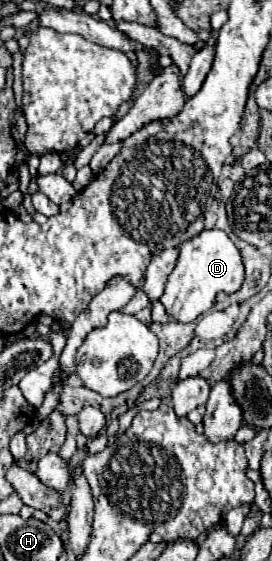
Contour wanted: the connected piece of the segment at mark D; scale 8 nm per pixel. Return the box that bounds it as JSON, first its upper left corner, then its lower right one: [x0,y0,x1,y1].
[160,229,244,323]

